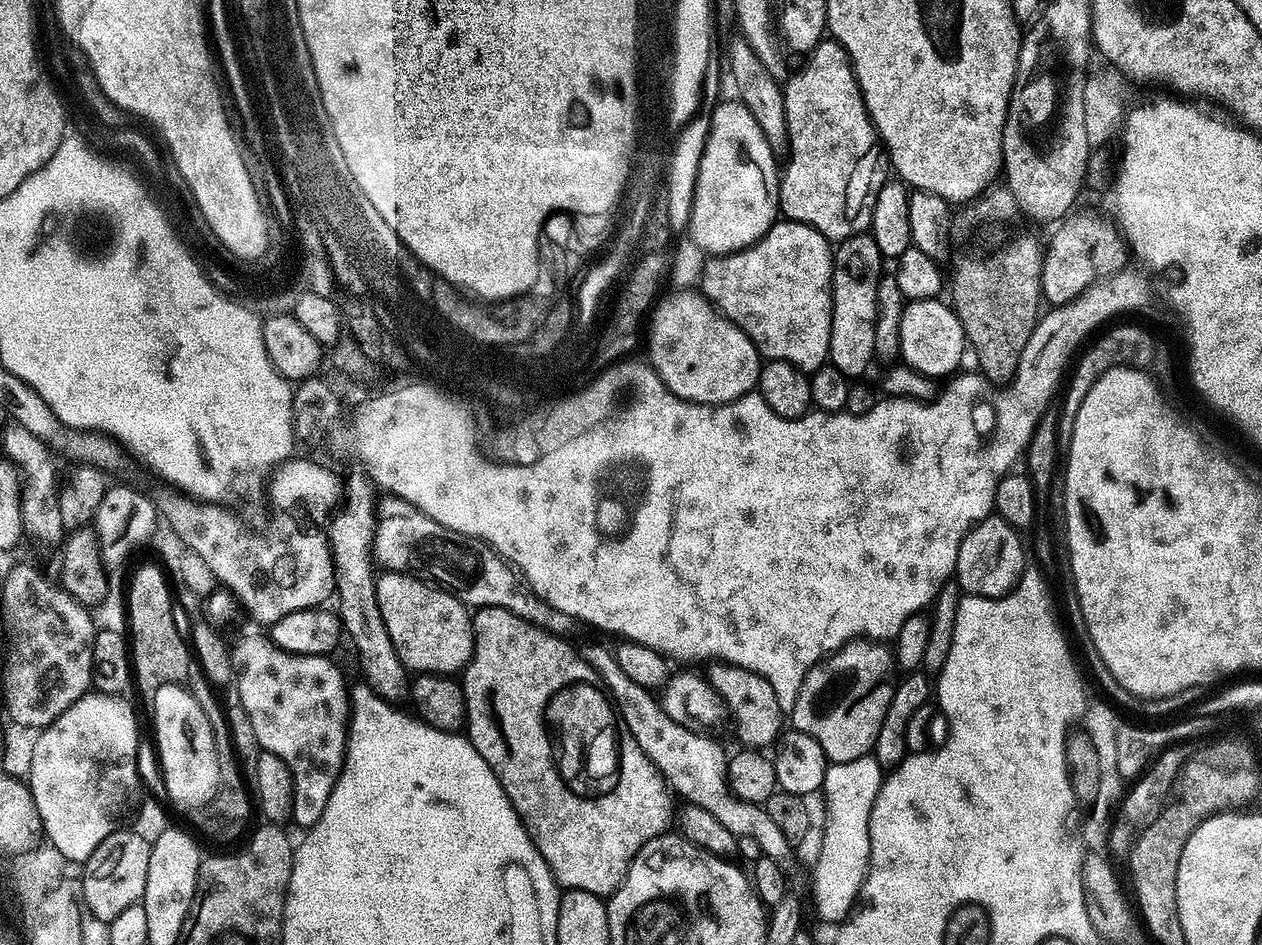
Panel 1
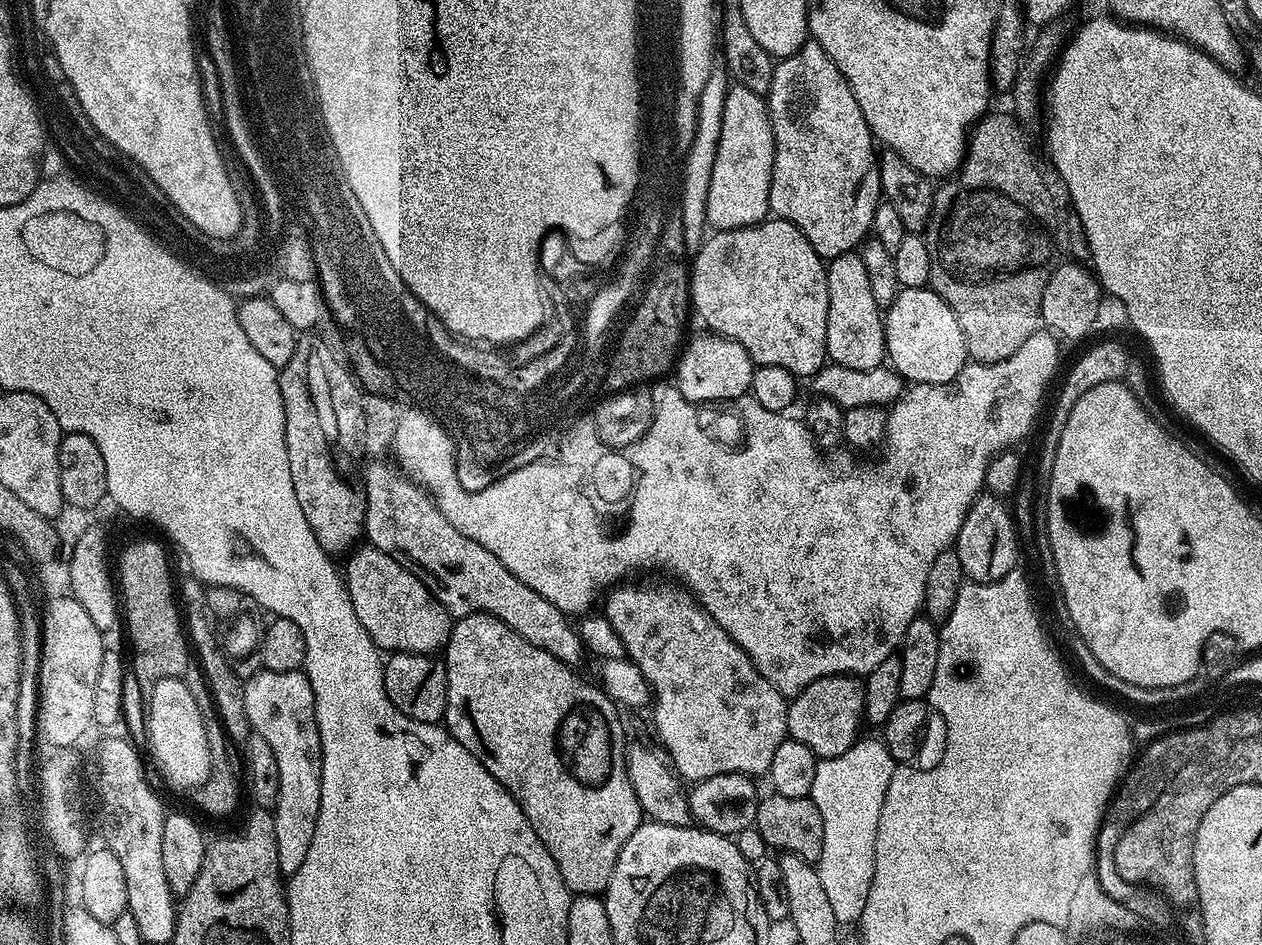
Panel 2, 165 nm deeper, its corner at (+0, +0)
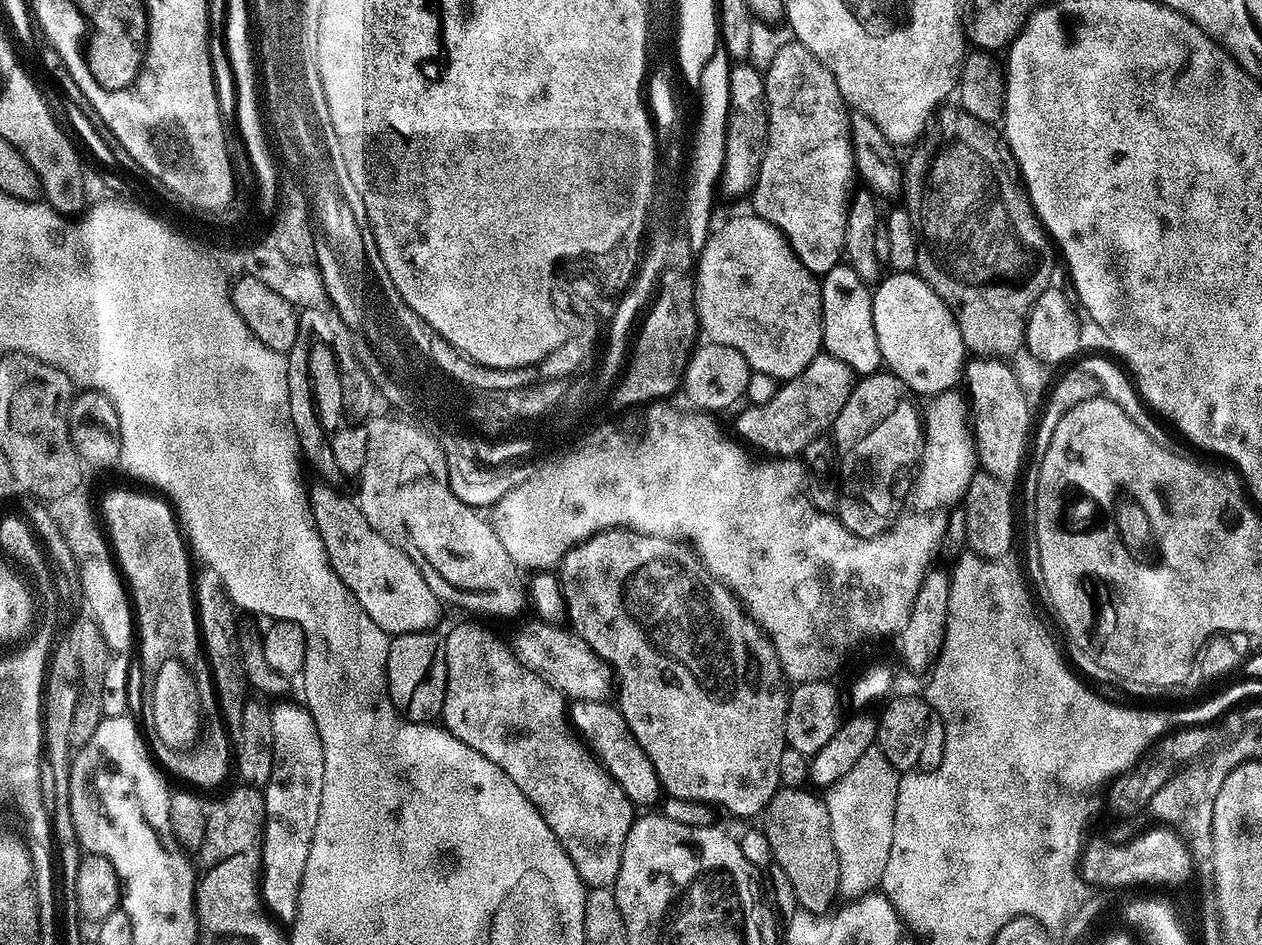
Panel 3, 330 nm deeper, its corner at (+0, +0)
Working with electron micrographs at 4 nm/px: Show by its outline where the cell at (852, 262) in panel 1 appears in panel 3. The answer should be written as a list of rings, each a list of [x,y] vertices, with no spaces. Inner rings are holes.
[[[841,262],[822,277],[822,314],[824,315],[824,347],[838,362],[846,362],[857,377],[871,376],[881,371],[882,361],[878,350],[878,338],[874,334],[874,310],[869,285]]]

